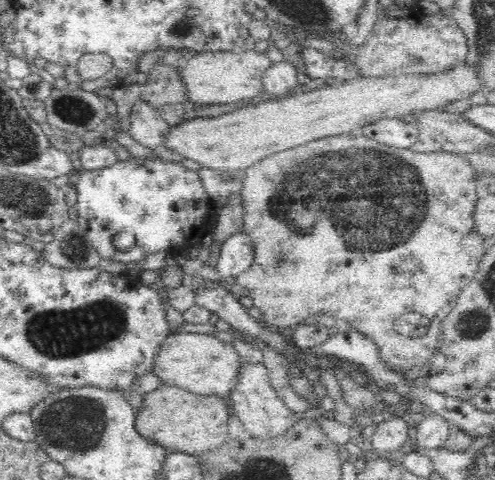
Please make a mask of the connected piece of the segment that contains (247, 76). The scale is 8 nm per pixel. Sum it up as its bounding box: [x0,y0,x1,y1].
[178,50,275,104]

